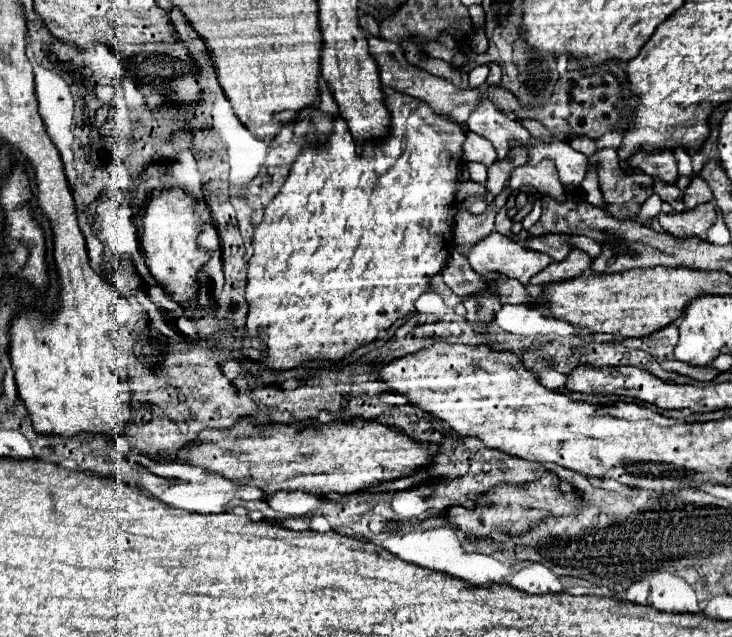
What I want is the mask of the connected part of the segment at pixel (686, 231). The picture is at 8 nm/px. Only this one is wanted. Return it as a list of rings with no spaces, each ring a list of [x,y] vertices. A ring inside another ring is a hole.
[[[705,202],[685,212],[660,212],[657,218],[663,230],[673,236],[699,236],[705,240],[707,228],[715,222],[715,206],[711,202]]]

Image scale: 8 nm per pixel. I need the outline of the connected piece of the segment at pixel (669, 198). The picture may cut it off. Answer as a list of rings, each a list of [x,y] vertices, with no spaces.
[[[653,178],[653,192],[661,196],[661,200],[669,202],[673,206],[673,210],[685,210],[683,204],[683,192],[675,186],[675,184],[667,184],[659,178]]]

